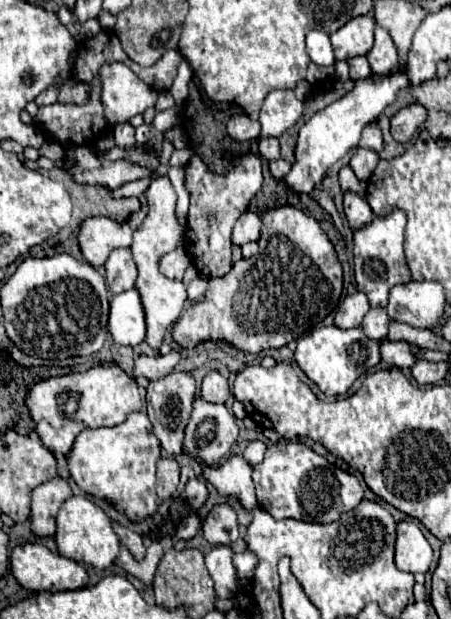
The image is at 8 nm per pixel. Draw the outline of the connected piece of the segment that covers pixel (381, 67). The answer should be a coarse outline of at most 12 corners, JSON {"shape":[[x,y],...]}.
{"shape":[[375,23],[373,73],[393,73],[399,65],[391,35]]}

